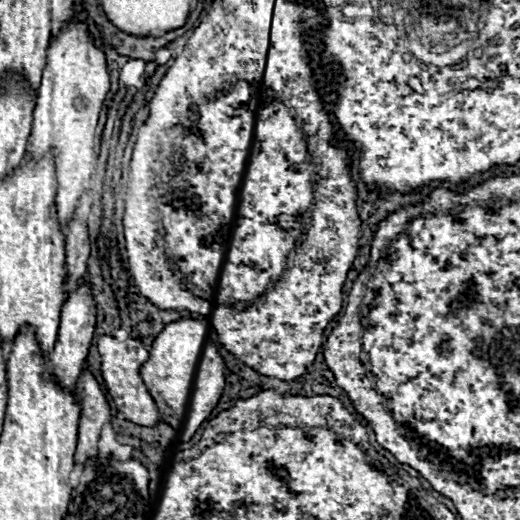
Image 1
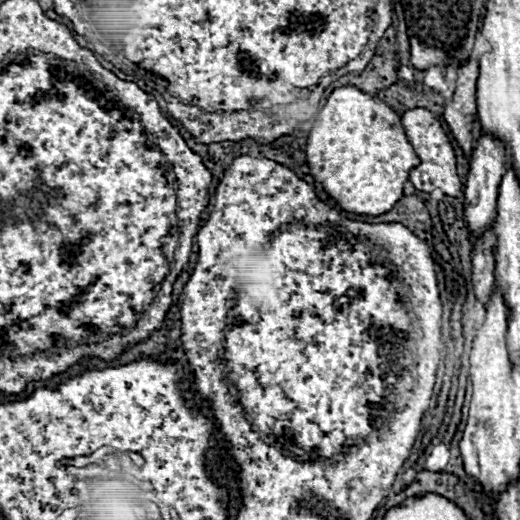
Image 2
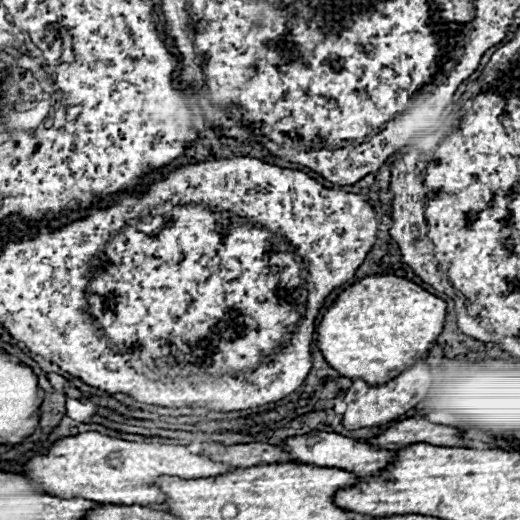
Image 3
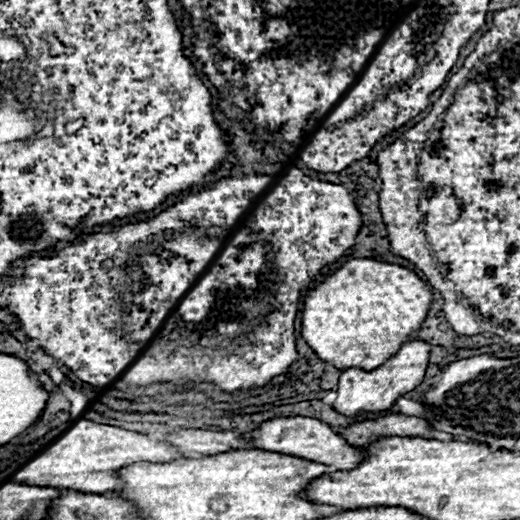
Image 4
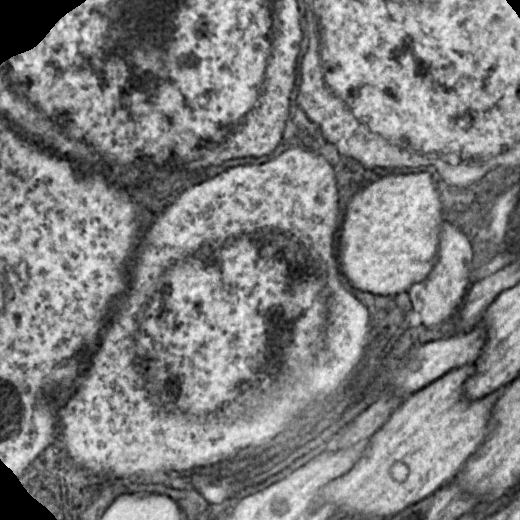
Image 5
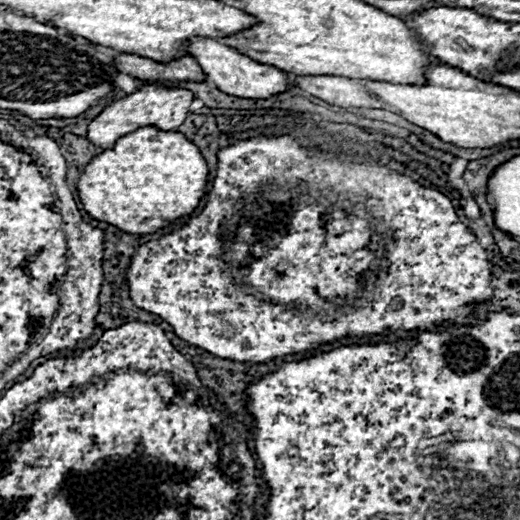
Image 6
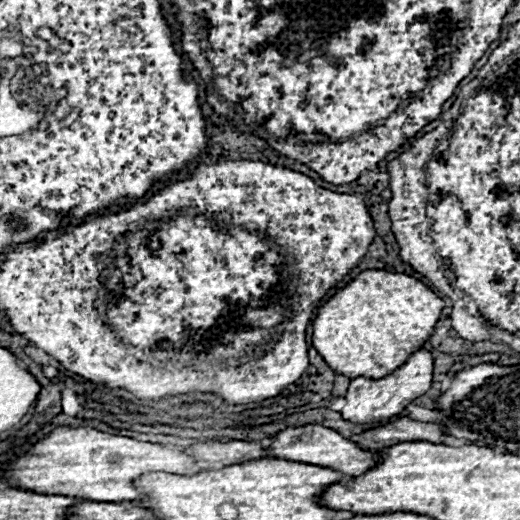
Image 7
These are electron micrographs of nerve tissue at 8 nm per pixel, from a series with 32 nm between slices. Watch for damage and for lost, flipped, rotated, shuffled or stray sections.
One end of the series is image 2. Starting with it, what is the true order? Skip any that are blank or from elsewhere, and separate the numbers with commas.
2, 1, 3, 5, 7, 4, 6

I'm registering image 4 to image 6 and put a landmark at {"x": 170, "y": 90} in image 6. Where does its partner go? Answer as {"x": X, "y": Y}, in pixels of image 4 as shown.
{"x": 358, "y": 407}

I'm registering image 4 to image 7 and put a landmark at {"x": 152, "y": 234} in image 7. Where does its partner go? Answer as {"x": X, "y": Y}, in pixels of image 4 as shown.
{"x": 163, "y": 244}

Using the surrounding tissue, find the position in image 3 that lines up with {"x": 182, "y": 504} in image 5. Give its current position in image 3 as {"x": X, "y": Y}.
{"x": 42, "y": 394}

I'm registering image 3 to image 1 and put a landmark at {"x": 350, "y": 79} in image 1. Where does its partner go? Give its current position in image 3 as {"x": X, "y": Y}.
{"x": 74, "y": 180}

